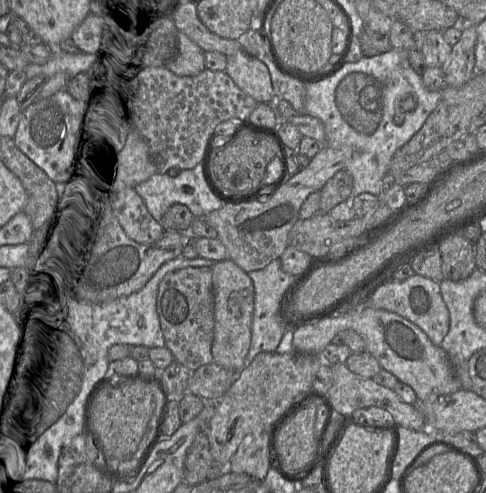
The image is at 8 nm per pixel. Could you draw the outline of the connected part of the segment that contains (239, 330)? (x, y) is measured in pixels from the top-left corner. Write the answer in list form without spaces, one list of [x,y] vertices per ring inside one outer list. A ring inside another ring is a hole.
[[[231,259],[217,262],[212,267],[214,293],[214,338],[213,361],[229,371],[242,372],[251,344],[252,319],[254,312],[254,285],[249,274]]]

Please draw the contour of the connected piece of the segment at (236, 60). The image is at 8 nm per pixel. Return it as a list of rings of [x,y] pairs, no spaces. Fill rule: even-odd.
[[[243,49],[227,57],[225,72],[244,93],[260,104],[276,99],[267,66]]]

